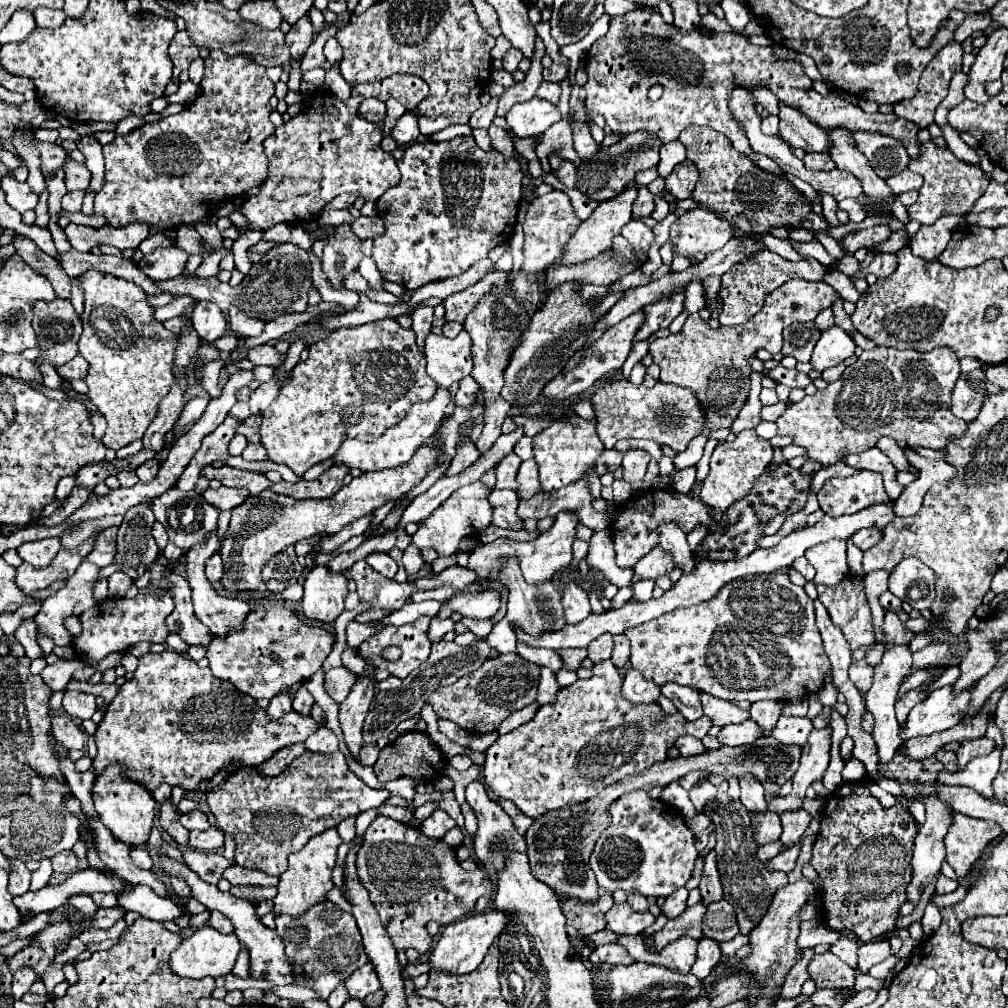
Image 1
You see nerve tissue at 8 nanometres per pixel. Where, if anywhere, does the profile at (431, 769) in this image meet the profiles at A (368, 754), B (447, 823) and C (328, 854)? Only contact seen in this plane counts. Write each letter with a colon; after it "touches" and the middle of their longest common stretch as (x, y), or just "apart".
A: touches (377, 757)
B: apart
C: apart

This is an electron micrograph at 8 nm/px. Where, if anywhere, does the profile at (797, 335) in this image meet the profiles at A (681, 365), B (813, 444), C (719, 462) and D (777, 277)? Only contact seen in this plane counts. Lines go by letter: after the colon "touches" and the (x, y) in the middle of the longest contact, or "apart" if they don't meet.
A: touches (789, 325)
B: apart
C: apart
D: apart

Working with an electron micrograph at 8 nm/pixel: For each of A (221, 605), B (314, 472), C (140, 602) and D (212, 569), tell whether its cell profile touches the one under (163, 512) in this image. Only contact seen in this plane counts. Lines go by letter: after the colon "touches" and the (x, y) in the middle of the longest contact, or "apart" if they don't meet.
A: touches (199, 539)
B: apart
C: apart
D: apart

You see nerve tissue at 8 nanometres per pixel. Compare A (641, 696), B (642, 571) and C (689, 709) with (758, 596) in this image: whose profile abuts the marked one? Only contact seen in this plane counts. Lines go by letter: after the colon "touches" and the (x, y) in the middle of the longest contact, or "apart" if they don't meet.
A: touches (644, 676)
B: apart
C: touches (682, 684)

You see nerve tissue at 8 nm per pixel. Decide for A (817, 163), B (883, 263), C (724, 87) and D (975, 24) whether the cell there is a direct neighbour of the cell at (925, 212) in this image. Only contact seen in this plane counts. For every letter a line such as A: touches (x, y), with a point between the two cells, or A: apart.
A: apart
B: apart
C: touches (919, 153)
D: apart

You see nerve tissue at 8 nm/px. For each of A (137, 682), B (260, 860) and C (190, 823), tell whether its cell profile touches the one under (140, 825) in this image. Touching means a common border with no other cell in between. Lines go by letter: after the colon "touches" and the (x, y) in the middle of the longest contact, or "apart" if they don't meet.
A: touches (124, 777)
B: apart
C: apart

